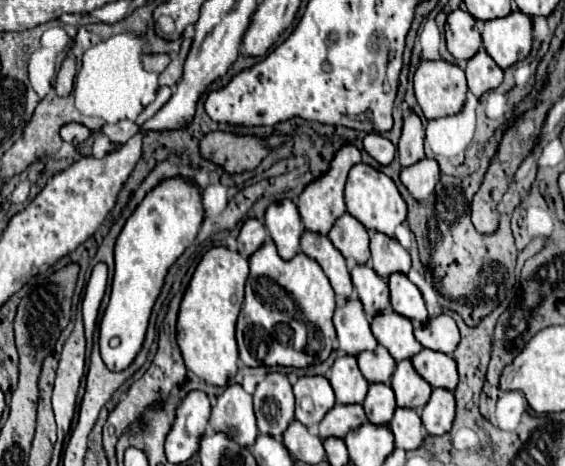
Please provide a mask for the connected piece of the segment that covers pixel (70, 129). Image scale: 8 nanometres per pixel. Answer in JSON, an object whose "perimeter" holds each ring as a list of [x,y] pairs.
{"perimeter":[[[76,121],[66,123],[66,125],[60,129],[62,141],[66,141],[66,143],[70,143],[70,145],[80,145],[82,141],[88,141],[92,135],[94,135],[92,129],[88,129],[88,127],[82,125],[82,123],[76,123]]]}

